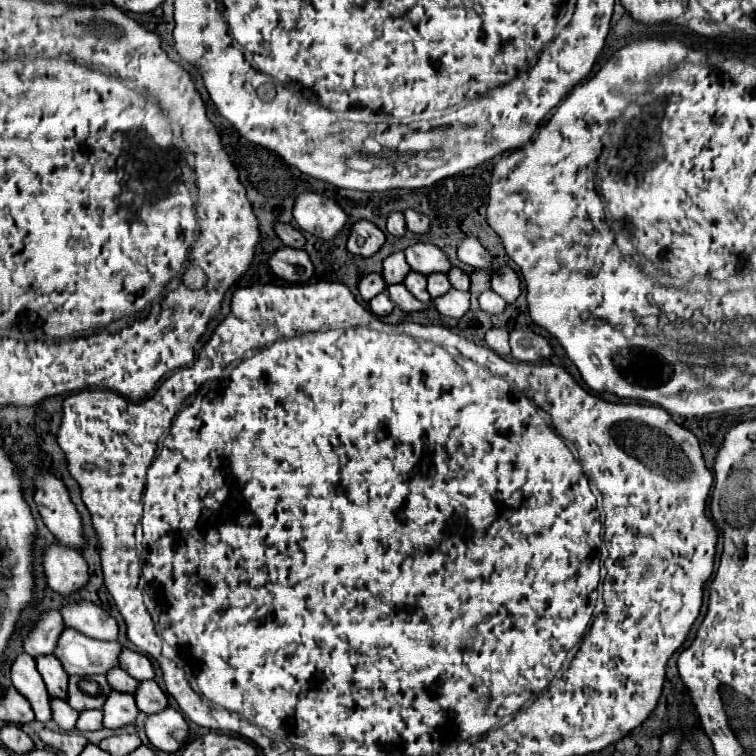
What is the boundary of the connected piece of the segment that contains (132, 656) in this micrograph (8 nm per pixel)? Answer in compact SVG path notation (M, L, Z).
M127 647L121 649L119 653L119 667L123 667L123 671L127 671L131 677L135 677L137 681L143 681L143 679L153 679L153 667L151 667L151 661L141 655L141 653L135 653Z

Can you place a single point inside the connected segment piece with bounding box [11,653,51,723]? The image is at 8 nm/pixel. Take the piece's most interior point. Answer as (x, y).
(25, 677)

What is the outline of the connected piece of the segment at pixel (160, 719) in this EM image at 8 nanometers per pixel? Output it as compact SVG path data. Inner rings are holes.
M173 707L147 715L143 727L145 727L145 733L147 733L151 745L161 751L167 751L167 753L177 751L187 739L187 723L185 723L183 715ZM177 731L183 735L175 737Z

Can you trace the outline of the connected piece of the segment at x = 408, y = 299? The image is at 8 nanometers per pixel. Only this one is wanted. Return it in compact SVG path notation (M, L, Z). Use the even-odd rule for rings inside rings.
M403 283L389 285L389 287L387 287L387 291L389 291L391 301L393 301L397 307L401 307L405 313L421 311L421 309L429 309L429 307L433 307L433 303L431 303L431 301L429 301L429 303L421 303L419 299L415 299L415 297L407 291L407 287L405 287Z

